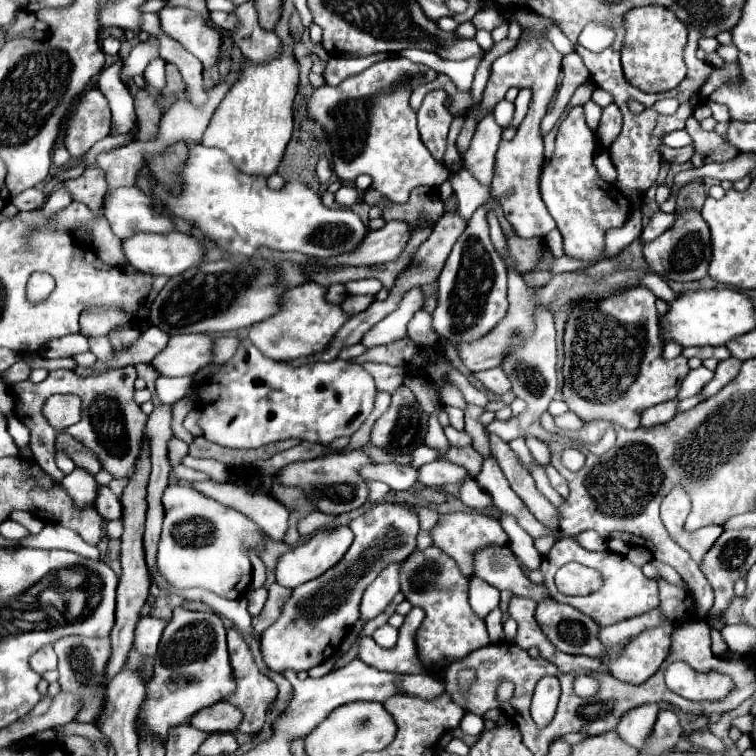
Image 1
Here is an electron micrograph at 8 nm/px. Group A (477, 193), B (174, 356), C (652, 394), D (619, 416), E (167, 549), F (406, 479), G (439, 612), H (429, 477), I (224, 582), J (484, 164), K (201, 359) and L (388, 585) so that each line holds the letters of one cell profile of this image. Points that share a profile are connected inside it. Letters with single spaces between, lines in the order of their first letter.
A
B K
C D
E I
F
G
H
J
L

